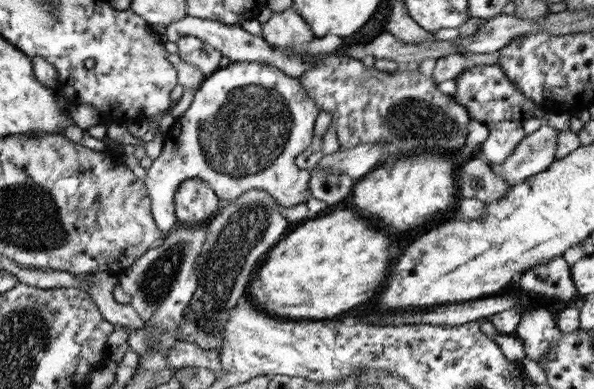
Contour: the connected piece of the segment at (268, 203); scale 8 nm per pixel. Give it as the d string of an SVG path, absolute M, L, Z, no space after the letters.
M261 188L250 189L243 196L230 200L223 204L220 211L206 224L206 244L201 249L201 254L195 264L198 277L198 289L190 301L189 310L185 311L185 319L180 325L184 342L193 343L203 350L216 350L221 353L224 347L224 327L230 321L230 311L237 305L237 301L247 296L247 283L255 271L255 265L259 259L265 257L273 245L279 242L281 237L287 235L289 223L285 215L281 213L282 203L278 198Z

